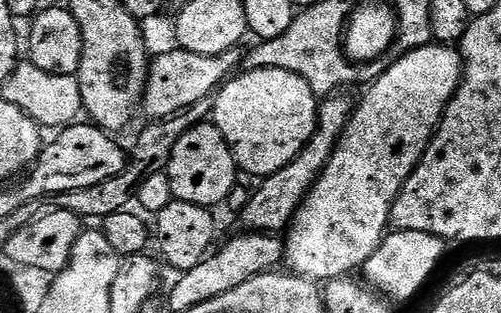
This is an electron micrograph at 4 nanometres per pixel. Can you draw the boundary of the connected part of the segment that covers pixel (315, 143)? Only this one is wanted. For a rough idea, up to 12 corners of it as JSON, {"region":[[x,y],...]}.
{"region":[[319,103],[316,131],[286,168],[251,191],[248,232],[284,232],[320,178],[354,109]]}

